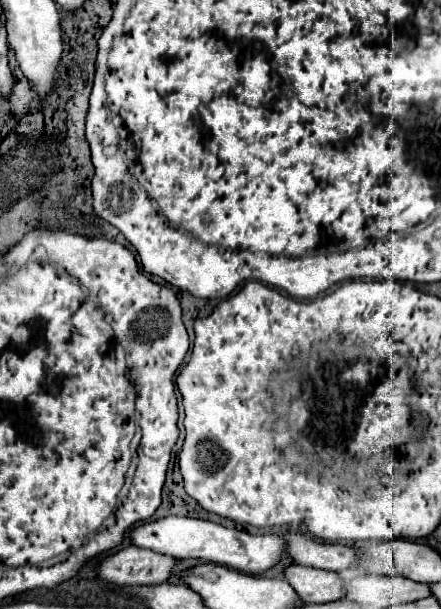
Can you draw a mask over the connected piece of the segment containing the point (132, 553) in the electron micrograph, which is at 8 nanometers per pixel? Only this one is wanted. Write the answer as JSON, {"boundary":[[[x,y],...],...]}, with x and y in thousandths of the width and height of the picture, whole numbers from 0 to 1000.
{"boundary":[[[293,897],[270,903],[265,910],[238,916],[220,939],[238,956],[270,959],[270,962],[347,962],[370,959],[392,946],[401,929],[397,916],[315,900]]]}

